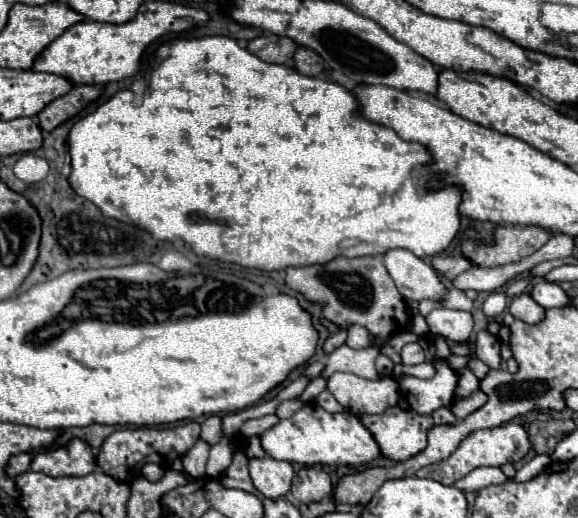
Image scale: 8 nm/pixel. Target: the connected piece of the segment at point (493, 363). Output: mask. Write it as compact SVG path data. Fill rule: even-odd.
M480 331L474 343L476 349L476 357L480 361L484 361L490 369L500 369L500 339L496 335L492 335L490 331Z

